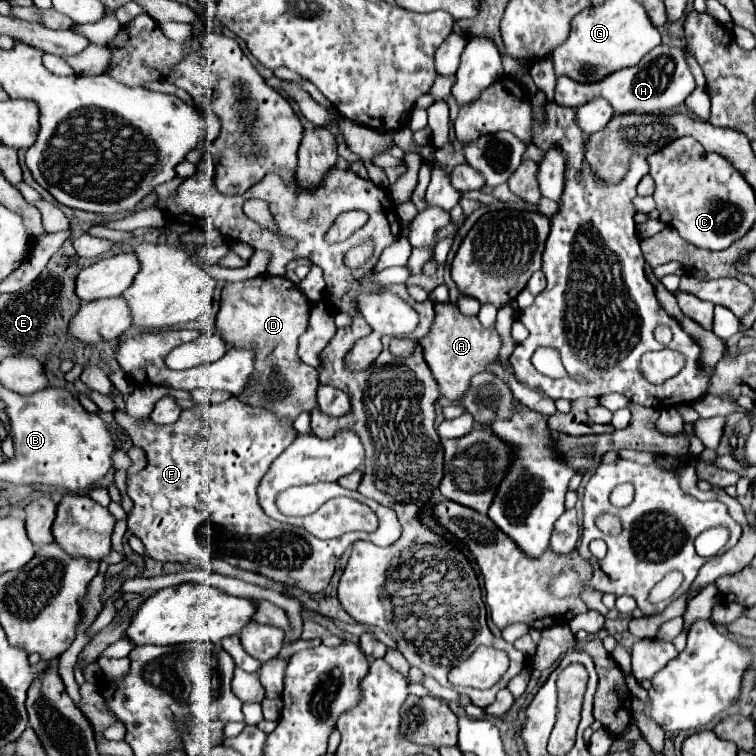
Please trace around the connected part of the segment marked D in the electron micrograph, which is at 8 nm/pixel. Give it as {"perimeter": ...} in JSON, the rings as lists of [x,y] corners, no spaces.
{"perimeter":[[[257,276],[247,282],[225,284],[217,314],[217,332],[229,346],[251,348],[257,354],[255,376],[239,400],[269,408],[291,420],[317,406],[315,390],[319,386],[319,372],[303,364],[297,356],[299,336],[307,330],[307,320],[309,300],[301,294],[297,284],[287,278]]]}

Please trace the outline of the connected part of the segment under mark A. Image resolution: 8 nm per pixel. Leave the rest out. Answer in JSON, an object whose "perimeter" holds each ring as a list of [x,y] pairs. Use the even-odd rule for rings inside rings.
{"perimeter":[[[441,302],[435,304],[435,320],[429,334],[419,344],[433,378],[441,386],[441,396],[453,402],[465,396],[475,374],[485,372],[487,366],[497,360],[501,350],[501,334],[495,328],[483,328],[477,316],[465,316],[455,304]]]}

